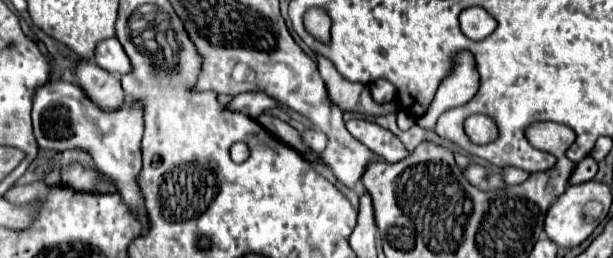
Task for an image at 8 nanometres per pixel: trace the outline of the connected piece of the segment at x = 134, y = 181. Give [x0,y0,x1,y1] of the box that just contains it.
[32,81,150,233]

